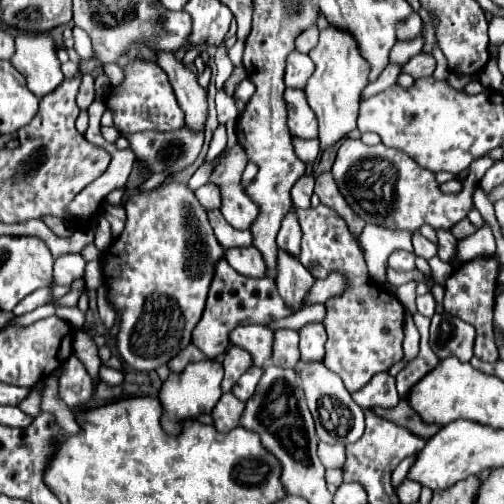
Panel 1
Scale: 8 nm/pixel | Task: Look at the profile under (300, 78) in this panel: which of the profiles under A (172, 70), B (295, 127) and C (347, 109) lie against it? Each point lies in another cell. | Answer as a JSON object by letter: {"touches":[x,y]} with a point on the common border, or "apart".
{"A":"apart","B":{"touches":[294,88]},"C":{"touches":[312,72]}}

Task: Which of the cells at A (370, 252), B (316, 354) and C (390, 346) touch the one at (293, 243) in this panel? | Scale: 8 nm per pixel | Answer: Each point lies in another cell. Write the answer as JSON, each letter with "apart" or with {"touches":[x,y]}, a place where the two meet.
{"A":"apart","B":"apart","C":{"touches":[301,231]}}

